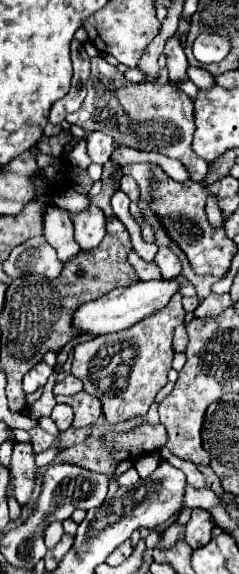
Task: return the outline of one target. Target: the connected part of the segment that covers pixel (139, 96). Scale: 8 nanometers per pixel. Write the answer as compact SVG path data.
M92 57L92 73L88 77L88 95L82 107L66 117L68 123L80 125L84 131L102 131L110 135L116 145L126 145L140 151L162 153L180 159L190 171L192 181L202 181L208 173L208 163L192 151L192 137L188 137L188 117L192 119L192 99L174 85L128 83L124 75L104 61Z

